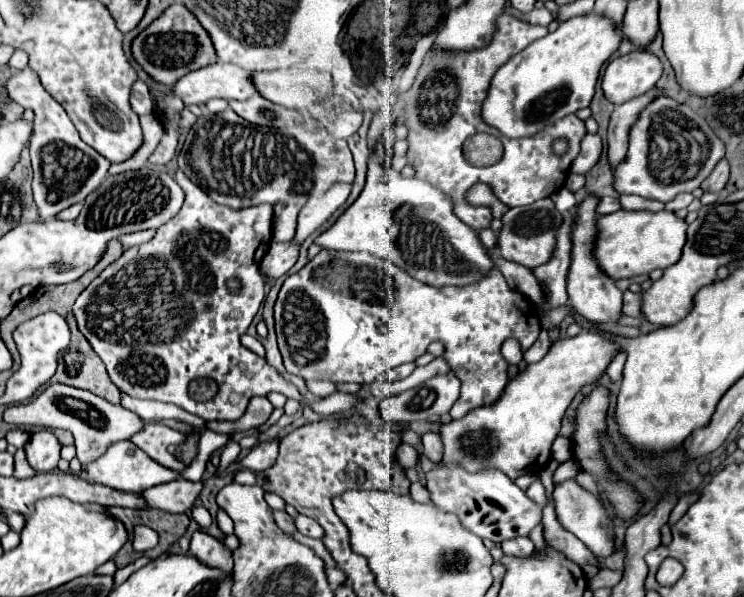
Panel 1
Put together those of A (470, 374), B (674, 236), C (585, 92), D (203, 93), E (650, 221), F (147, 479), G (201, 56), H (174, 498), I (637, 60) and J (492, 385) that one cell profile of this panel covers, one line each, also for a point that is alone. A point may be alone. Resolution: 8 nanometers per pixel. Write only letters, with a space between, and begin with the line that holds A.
A J
B E
C
D
F
G
H
I

